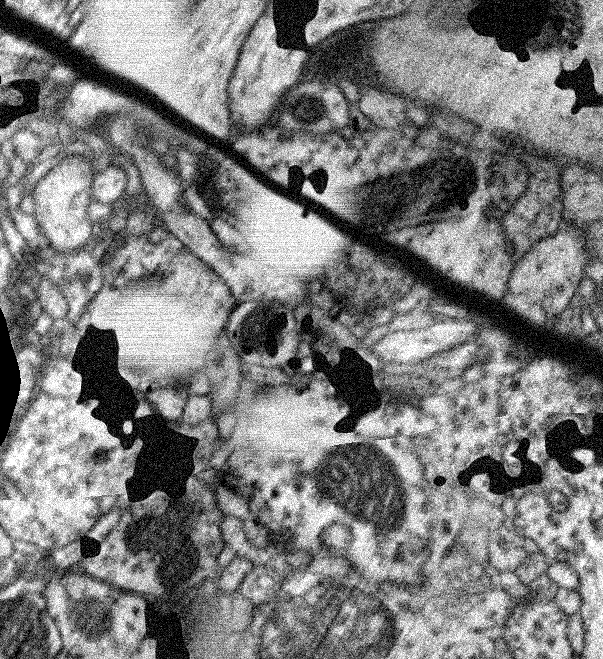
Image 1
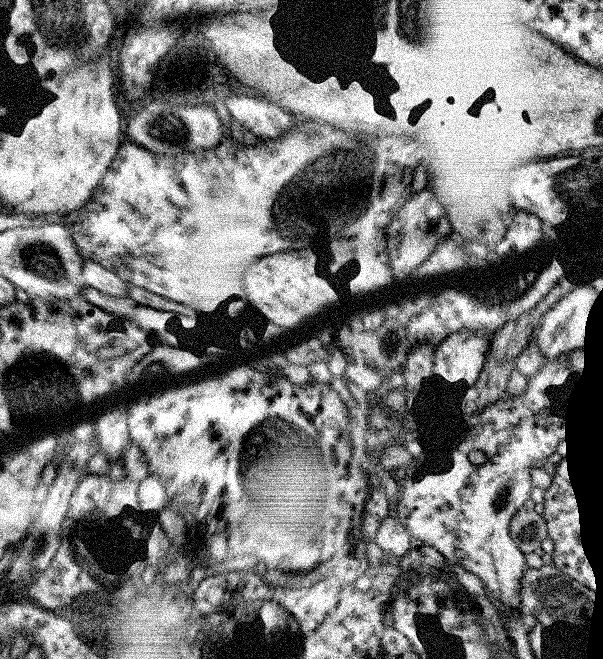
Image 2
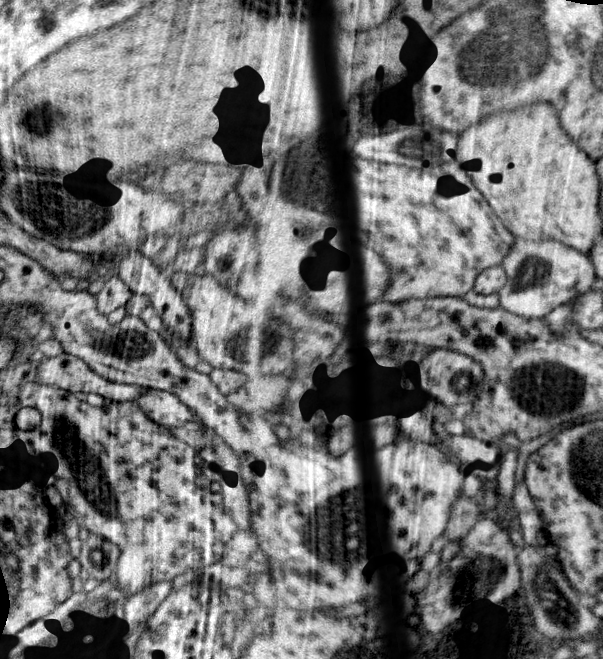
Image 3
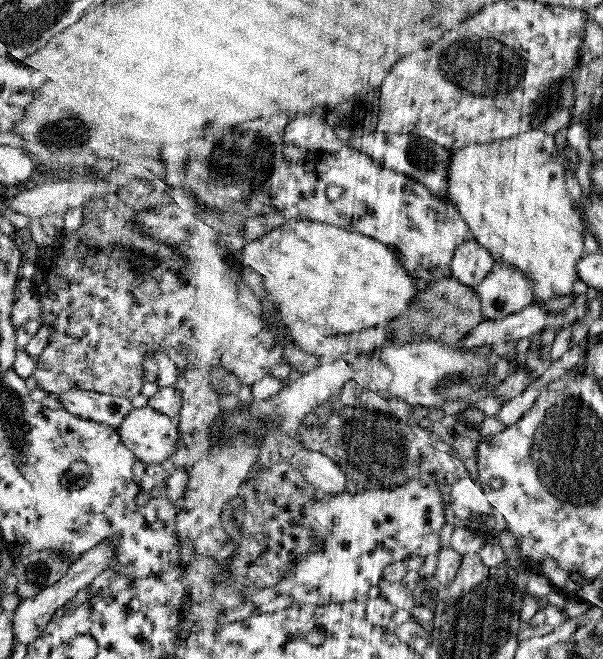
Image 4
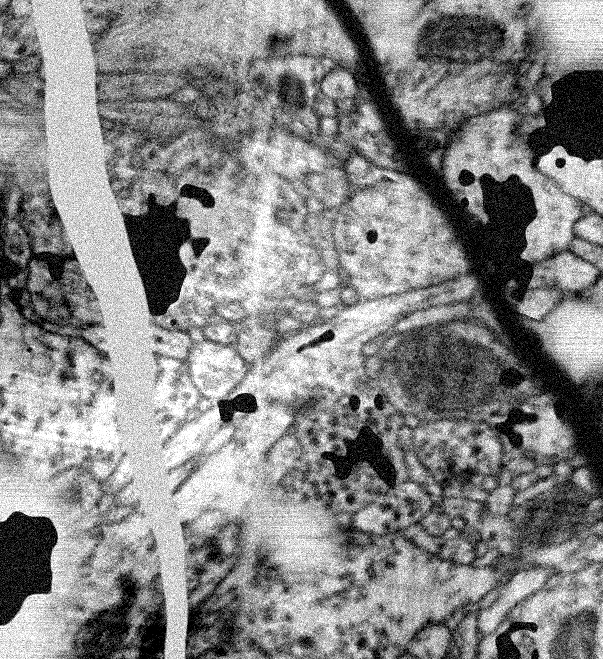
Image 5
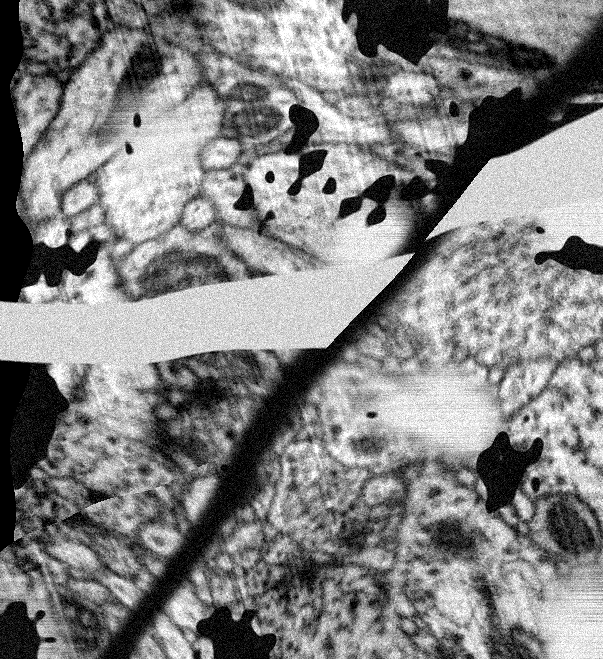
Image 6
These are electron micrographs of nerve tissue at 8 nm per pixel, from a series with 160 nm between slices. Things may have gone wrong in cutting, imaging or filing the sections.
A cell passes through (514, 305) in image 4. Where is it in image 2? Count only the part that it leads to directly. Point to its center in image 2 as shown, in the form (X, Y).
(42, 262)

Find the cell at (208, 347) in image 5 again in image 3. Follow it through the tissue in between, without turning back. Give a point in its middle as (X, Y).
(164, 409)

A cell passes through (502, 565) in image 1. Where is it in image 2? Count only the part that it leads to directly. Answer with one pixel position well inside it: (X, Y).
(391, 536)

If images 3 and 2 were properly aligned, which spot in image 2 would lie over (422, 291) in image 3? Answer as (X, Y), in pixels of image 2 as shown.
(187, 300)

